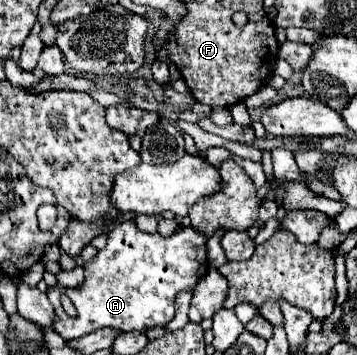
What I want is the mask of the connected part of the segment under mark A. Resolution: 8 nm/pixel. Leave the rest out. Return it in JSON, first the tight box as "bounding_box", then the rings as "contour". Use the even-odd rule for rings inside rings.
{"bounding_box":[46,223,206,339],"contour":[[[120,223],[118,227],[114,227],[114,231],[110,231],[108,235],[108,243],[102,251],[98,251],[90,261],[84,261],[84,283],[78,287],[48,287],[46,295],[50,299],[50,303],[54,305],[54,325],[52,329],[62,335],[64,339],[78,339],[82,335],[94,333],[102,327],[110,327],[116,329],[120,333],[130,333],[130,331],[140,331],[146,333],[152,327],[164,327],[172,321],[174,317],[174,297],[176,293],[180,293],[186,287],[194,287],[204,271],[206,271],[206,237],[200,235],[198,231],[194,231],[192,227],[180,227],[176,231],[176,235],[164,239],[160,233],[144,233],[138,231],[134,223]],[[66,293],[70,297],[70,301],[74,303],[78,317],[72,319],[64,313],[62,305],[60,305],[60,295]]]}

